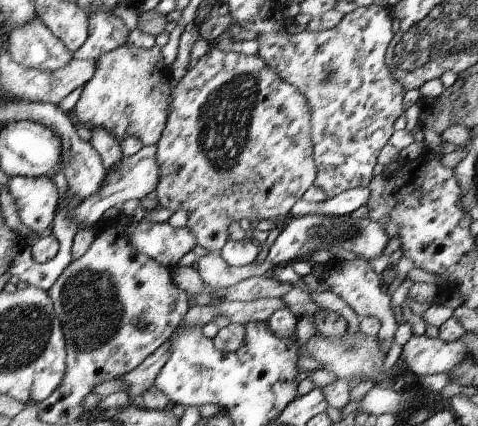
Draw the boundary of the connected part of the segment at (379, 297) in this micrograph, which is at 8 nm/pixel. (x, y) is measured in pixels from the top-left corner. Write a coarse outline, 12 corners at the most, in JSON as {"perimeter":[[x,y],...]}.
{"perimeter":[[364,259],[338,261],[324,281],[360,319],[374,317],[378,349],[398,329],[390,295]]}

